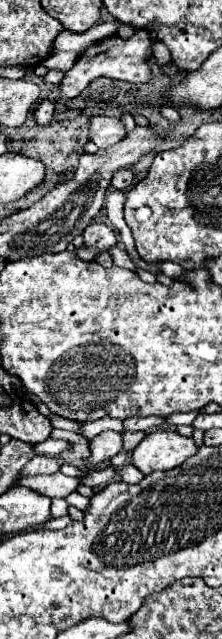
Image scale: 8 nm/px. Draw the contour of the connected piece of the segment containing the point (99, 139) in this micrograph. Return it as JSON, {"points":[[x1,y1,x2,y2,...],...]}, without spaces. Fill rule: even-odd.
{"points":[[94,116,90,120,90,140,98,148,108,148,126,136,124,122,112,116]]}

